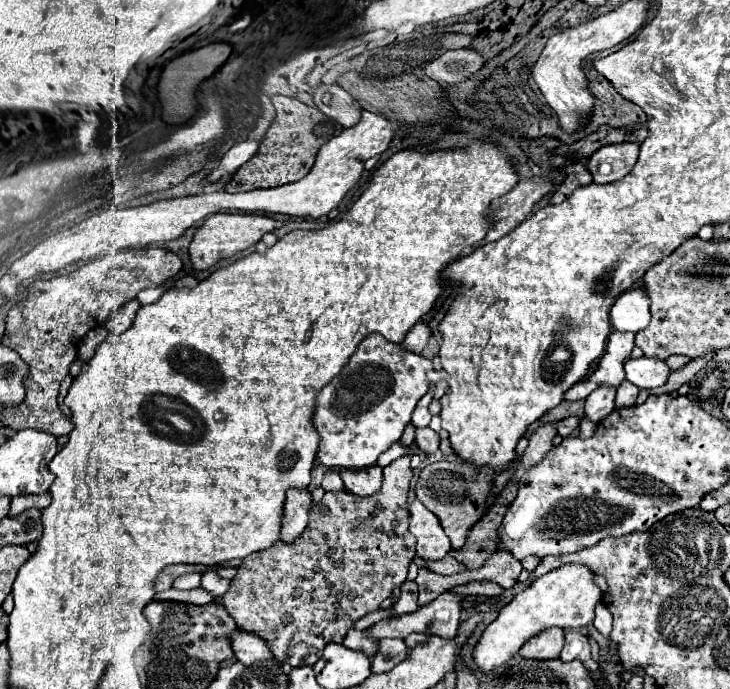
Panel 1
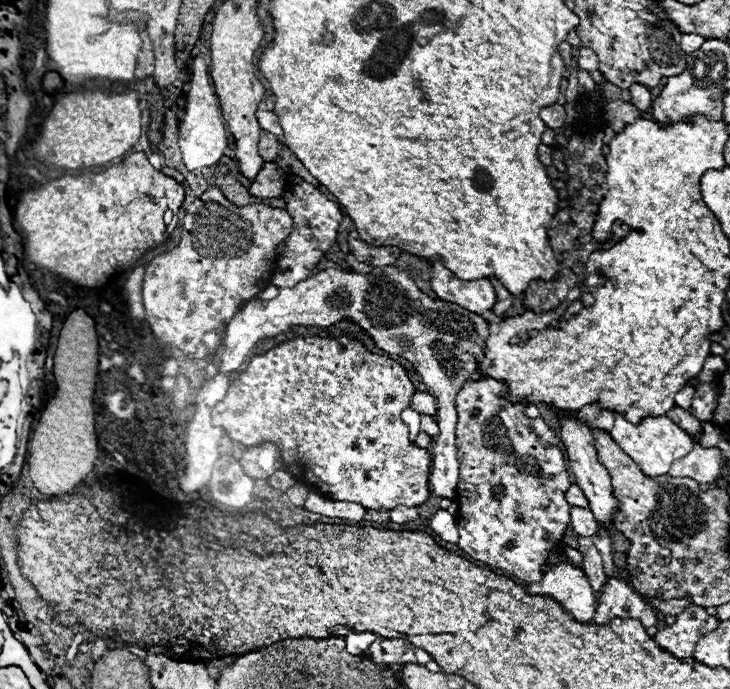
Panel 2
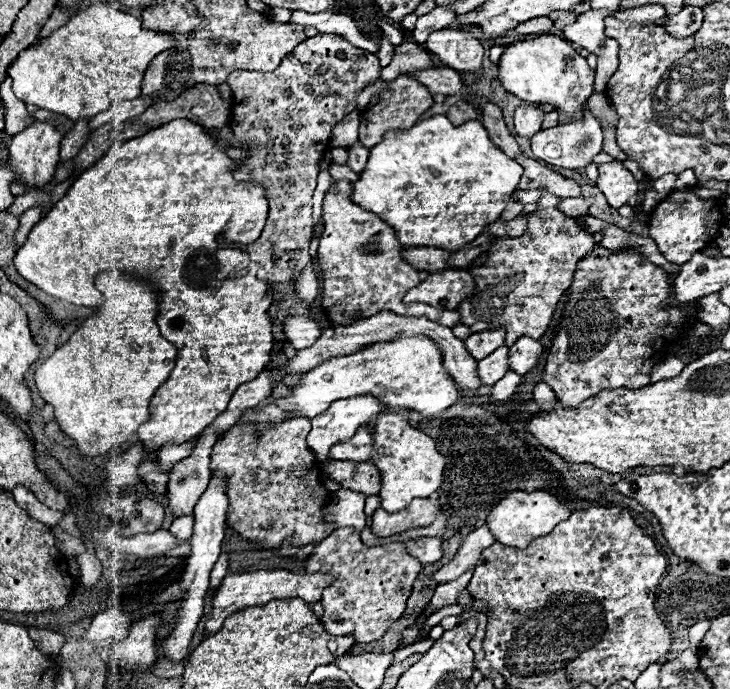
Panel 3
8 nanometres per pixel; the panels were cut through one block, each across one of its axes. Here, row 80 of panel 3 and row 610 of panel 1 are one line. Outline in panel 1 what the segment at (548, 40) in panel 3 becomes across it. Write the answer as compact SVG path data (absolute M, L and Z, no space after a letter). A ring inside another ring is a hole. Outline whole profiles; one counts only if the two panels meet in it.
M582 564L560 566L532 582L524 592L516 594L510 604L506 604L498 618L484 630L478 646L474 648L474 662L480 670L494 670L508 662L520 646L536 636L540 630L558 626L564 630L586 628L594 620L594 608L602 600L602 590L594 582L596 572Z

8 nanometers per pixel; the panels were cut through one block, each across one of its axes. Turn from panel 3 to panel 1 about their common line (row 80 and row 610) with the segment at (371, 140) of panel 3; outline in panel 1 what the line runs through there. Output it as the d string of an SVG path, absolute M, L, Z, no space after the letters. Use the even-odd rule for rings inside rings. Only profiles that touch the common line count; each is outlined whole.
M404 582L402 584L402 594L396 600L390 618L410 614L410 612L416 612L416 610L418 610L418 586L416 586L416 582Z

